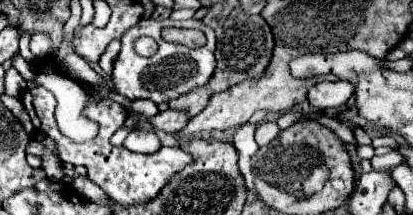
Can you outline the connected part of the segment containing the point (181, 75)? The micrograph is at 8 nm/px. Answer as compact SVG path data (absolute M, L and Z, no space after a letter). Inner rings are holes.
M142 19L142 23L138 23L138 27L132 27L130 31L126 31L126 35L122 37L122 51L114 63L114 75L112 75L112 83L114 83L114 91L128 97L130 101L134 99L150 99L156 105L160 105L162 101L170 101L176 99L178 95L184 95L186 91L192 91L194 87L202 87L206 85L206 81L210 79L210 75L214 73L216 67L216 57L214 57L214 49L216 49L216 35L214 31L204 25L198 23L196 19L188 19L188 21L172 21L172 19L164 19L164 21L154 21L154 19ZM164 27L188 27L188 29L200 29L206 35L206 45L200 49L188 49L182 45L174 45L174 43L166 43L160 37L160 31ZM138 37L152 37L158 43L158 51L152 57L142 57L136 53L134 49L134 41Z

